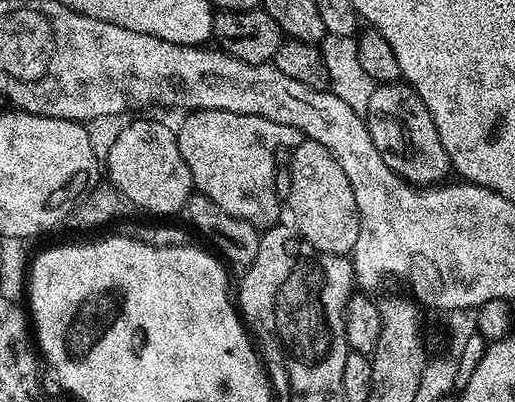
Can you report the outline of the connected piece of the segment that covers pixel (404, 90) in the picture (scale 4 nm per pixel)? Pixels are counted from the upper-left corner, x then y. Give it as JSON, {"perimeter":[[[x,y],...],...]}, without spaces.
{"perimeter":[[[401,81],[375,85],[372,100],[364,115],[366,127],[376,144],[376,152],[405,182],[419,188],[430,188],[441,183],[447,173],[451,173],[450,157],[440,144],[440,132],[428,112],[426,102],[408,84]]]}

